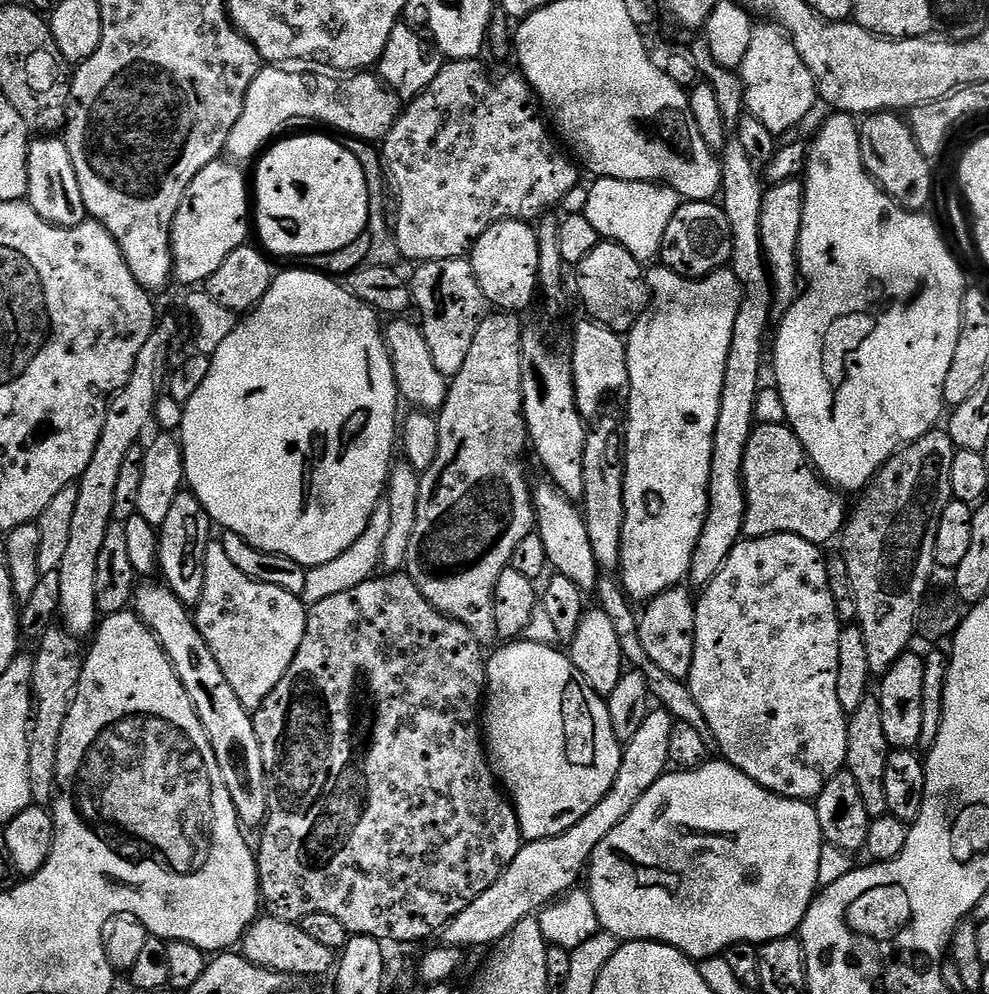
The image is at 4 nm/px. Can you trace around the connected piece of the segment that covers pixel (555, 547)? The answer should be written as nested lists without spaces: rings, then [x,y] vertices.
[[[550,482],[535,485],[532,494],[532,507],[536,510],[535,531],[546,546],[546,558],[549,565],[559,575],[570,578],[585,594],[595,593],[596,581],[602,570],[596,565],[594,549],[590,546],[590,534],[586,534],[586,522],[583,511],[567,496],[562,495]]]

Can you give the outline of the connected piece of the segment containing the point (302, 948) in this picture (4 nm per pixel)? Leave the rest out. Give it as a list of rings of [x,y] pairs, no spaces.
[[[267,914],[261,915],[244,932],[244,938],[238,945],[239,951],[250,962],[254,962],[263,968],[269,968],[275,972],[281,972],[284,976],[295,978],[295,976],[324,976],[333,971],[338,963],[337,953],[330,950],[330,946],[322,946],[315,938],[306,935],[299,923],[291,924],[282,918],[274,918]]]

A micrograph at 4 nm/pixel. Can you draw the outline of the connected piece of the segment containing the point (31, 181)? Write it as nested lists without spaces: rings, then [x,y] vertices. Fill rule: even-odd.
[[[48,134],[36,138],[28,146],[28,195],[26,203],[43,220],[60,228],[78,226],[88,216],[82,202],[82,190],[78,190],[78,174],[74,174],[74,162],[70,162],[70,150],[63,139]]]

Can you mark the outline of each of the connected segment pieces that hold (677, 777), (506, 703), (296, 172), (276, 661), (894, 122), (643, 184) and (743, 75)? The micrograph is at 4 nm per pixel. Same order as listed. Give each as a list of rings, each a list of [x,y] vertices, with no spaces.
[[[723,758],[709,759],[708,763],[695,770],[669,770],[665,772],[642,798],[638,806],[598,842],[592,859],[586,869],[586,891],[594,902],[594,914],[598,914],[598,925],[603,931],[616,937],[617,941],[657,940],[659,944],[669,944],[685,956],[697,962],[719,957],[735,944],[768,944],[778,938],[796,936],[800,924],[806,918],[812,901],[818,895],[818,862],[822,859],[825,846],[822,827],[819,826],[815,807],[807,800],[791,800],[763,788],[754,778],[750,778]]]
[[[523,638],[513,639],[505,644],[508,645],[498,649],[493,656],[489,655],[486,660],[486,699],[482,704],[482,736],[486,741],[486,755],[492,771],[496,774],[497,781],[502,785],[508,799],[511,800],[512,807],[516,809],[521,837],[525,841],[548,840],[552,836],[570,830],[570,826],[586,818],[586,814],[590,814],[590,810],[594,810],[594,806],[598,806],[598,802],[602,802],[602,798],[614,786],[614,778],[618,778],[622,741],[614,734],[607,699],[596,693],[585,682],[580,671],[572,665],[571,655],[564,653],[563,656],[558,650],[559,647],[551,644],[539,644]]]
[[[292,136],[289,140],[283,140],[284,139],[281,139],[279,142],[276,142],[281,142],[281,144],[273,143],[271,147],[259,157],[259,160],[261,160],[260,165],[256,168],[256,180],[254,176],[254,232],[255,235],[256,232],[260,235],[261,242],[259,241],[259,243],[263,245],[273,257],[328,256],[331,252],[340,252],[343,248],[350,247],[359,236],[361,239],[368,230],[368,187],[366,186],[364,168],[358,166],[358,158],[354,158],[354,154],[350,154],[348,147],[339,139],[331,140],[328,136]]]
[[[212,542],[206,550],[202,598],[194,609],[194,619],[198,634],[206,638],[210,654],[226,674],[226,682],[238,694],[238,702],[255,710],[290,670],[290,662],[294,662],[306,634],[308,608],[301,597],[242,574],[230,562],[224,547]]]
[[[869,112],[859,121],[860,153],[868,175],[879,184],[891,200],[909,210],[927,209],[932,196],[933,165],[918,150],[912,128],[903,115],[896,112]]]
[[[600,178],[588,189],[588,201],[584,216],[590,218],[594,230],[605,241],[621,244],[634,258],[652,262],[659,257],[662,234],[670,226],[670,218],[680,209],[682,198],[667,184],[651,180],[615,180]]]
[[[779,26],[753,27],[750,48],[741,62],[738,75],[750,97],[751,111],[770,130],[773,136],[783,137],[783,132],[796,128],[818,104],[818,93],[814,74],[802,62],[798,50],[792,44],[787,32]]]

